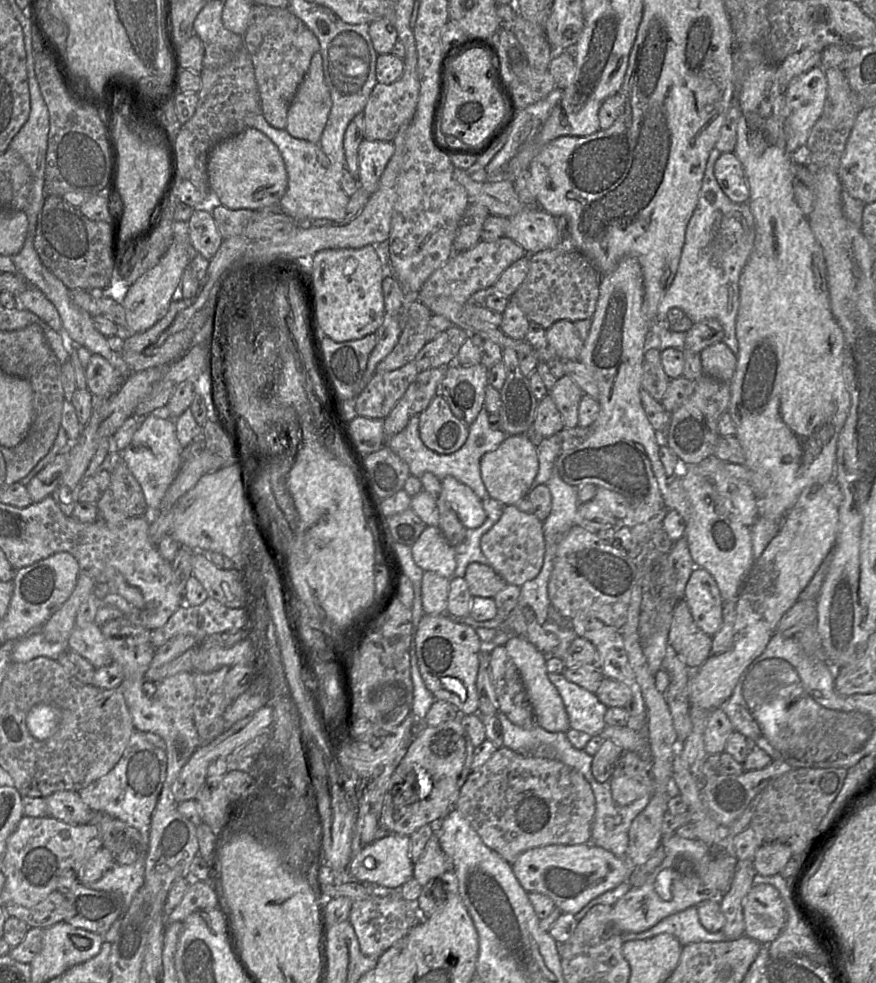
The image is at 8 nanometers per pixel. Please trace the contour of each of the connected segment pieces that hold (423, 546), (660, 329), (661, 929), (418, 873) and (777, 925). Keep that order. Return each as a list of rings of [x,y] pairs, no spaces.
[[[426,526],[411,546],[414,562],[425,572],[434,572],[447,579],[456,569],[455,548],[438,526]]]
[[[714,148],[708,158],[702,186],[698,195],[698,203],[686,229],[679,265],[671,285],[659,303],[656,320],[652,323],[650,335],[647,339],[647,348],[655,348],[660,352],[669,347],[680,350],[685,348],[686,333],[670,330],[669,323],[667,322],[669,310],[677,307],[682,310],[693,323],[698,323],[707,319],[716,319],[719,321],[724,331],[722,342],[725,343],[735,355],[738,353],[736,320],[740,301],[739,280],[754,247],[755,221],[748,202],[734,203],[721,190],[714,173],[715,163],[721,154],[719,150]]]
[[[691,906],[683,911],[662,919],[655,926],[641,932],[622,933],[623,943],[645,940],[662,933],[671,934],[678,939],[682,946],[695,942],[726,941],[723,931],[709,932],[700,923],[697,906]]]
[[[439,823],[429,825],[433,826],[432,836],[426,843],[423,853],[413,865],[413,876],[421,886],[445,871],[453,870],[452,861],[444,853],[439,843]]]
[[[754,884],[743,900],[745,935],[770,944],[783,931],[787,914],[779,891],[770,884]]]

